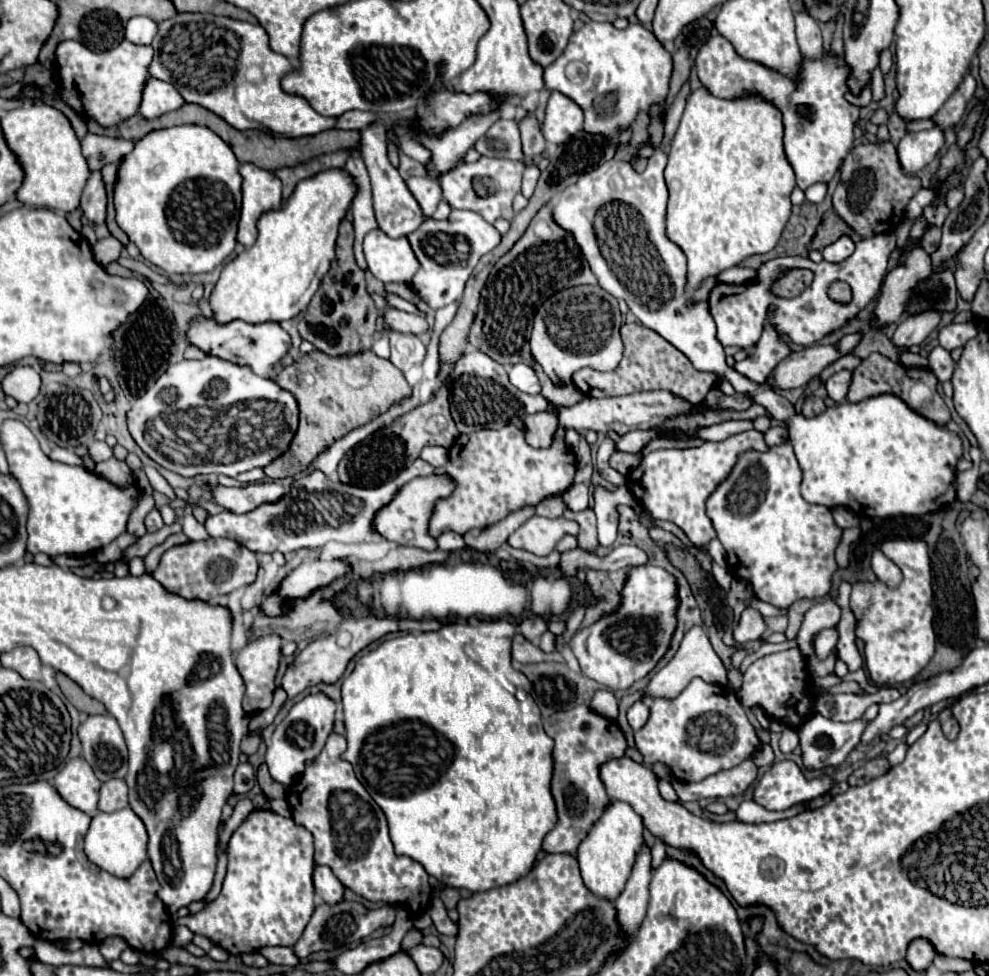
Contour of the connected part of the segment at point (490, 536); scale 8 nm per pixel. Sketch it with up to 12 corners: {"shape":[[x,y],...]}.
{"shape":[[521,508],[501,522],[465,534],[469,548],[497,552],[523,522],[535,514]]}

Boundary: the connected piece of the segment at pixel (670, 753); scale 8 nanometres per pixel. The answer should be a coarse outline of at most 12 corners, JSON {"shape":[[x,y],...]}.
{"shape":[[695,678],[653,698],[635,732],[647,766],[681,782],[759,746],[731,688]]}

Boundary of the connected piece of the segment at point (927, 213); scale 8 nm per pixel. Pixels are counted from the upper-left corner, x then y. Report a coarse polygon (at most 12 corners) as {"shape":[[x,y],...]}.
{"shape":[[947,206],[925,208],[923,216],[942,228],[949,212]]}

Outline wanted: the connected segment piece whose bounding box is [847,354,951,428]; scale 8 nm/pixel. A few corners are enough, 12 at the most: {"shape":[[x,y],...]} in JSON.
{"shape":[[871,354],[853,372],[849,402],[895,394],[947,426],[949,410],[931,370]]}

